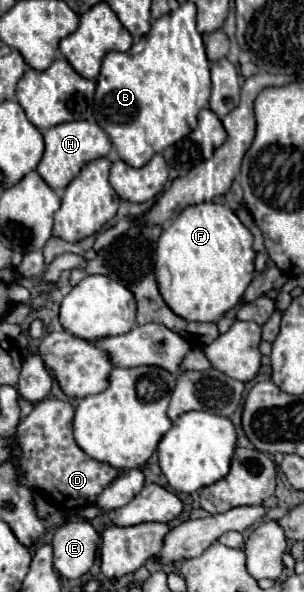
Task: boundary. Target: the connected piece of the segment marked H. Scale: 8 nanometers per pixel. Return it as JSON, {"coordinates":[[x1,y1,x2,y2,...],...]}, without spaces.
{"coordinates":[[88,120,68,121,48,129,44,133,44,143,46,149,36,171,52,189,64,189,80,173,82,163,106,157,112,147,110,137,104,133,104,129,100,129,96,123,90,123]]}

